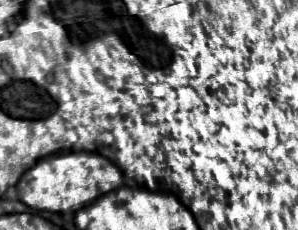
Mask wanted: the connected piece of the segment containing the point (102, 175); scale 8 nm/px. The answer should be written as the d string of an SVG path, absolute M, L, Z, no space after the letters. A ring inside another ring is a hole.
M70 152L70 154L56 154L38 160L20 182L16 184L18 198L34 208L34 210L48 210L48 212L78 212L80 208L92 204L100 196L122 188L124 176L116 164L96 152Z

